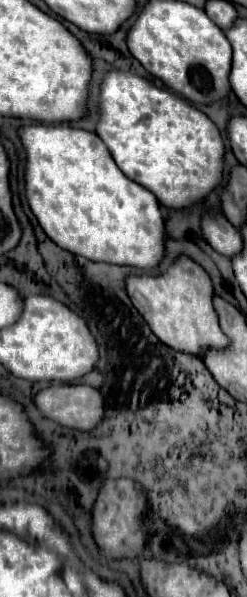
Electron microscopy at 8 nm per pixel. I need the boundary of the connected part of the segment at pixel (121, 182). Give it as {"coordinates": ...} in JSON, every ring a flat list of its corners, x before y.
{"coordinates":[[35,124,19,130,23,144,27,148,27,200,37,216,45,234,59,244,61,248,85,256,87,260,97,260,105,264,131,266,149,270,159,266,165,256,165,218,159,206,159,200,141,184,129,180,117,164,113,164,113,156,109,156,109,148,105,148,103,140,97,134,67,126,67,124]]}

